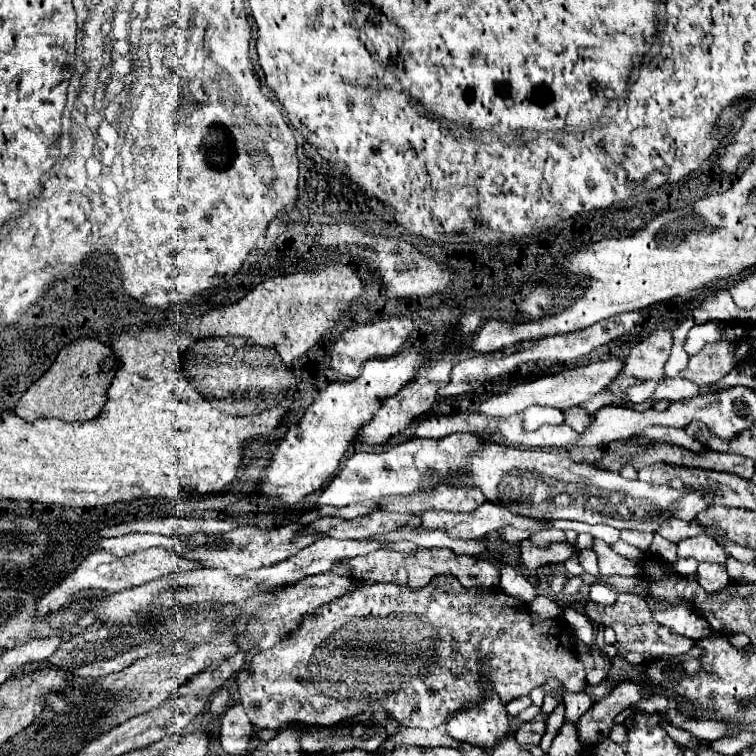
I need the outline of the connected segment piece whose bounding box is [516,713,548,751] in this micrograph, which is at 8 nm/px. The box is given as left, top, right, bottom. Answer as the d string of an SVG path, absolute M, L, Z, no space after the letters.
M540 713L534 721L520 727L520 731L516 733L516 743L522 751L530 751L534 745L540 745L540 739L546 729L546 719L548 719L548 715Z

